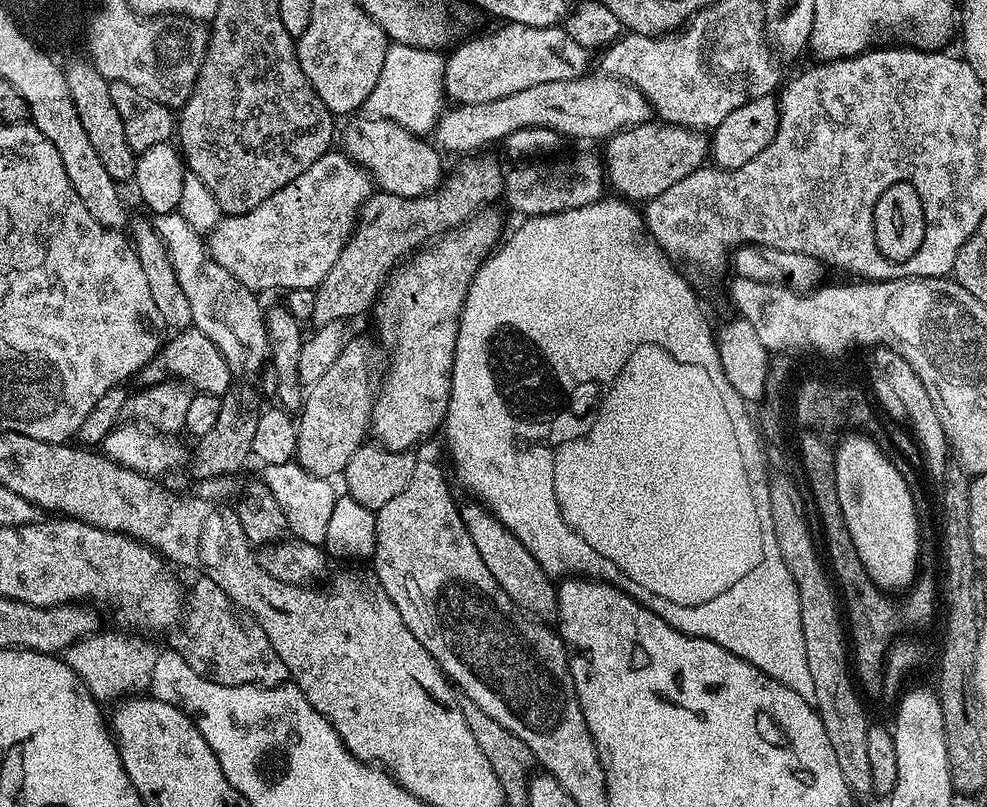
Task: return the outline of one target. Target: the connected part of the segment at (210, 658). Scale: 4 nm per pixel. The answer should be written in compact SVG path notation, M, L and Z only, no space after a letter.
M200 578L193 588L187 589L179 632L175 651L180 652L182 658L186 658L186 666L190 666L190 670L204 680L222 686L256 684L259 688L289 683L286 662L282 662L274 646L270 646L266 630L258 626L253 616L237 608L226 590L222 590L222 586L214 586L210 579Z

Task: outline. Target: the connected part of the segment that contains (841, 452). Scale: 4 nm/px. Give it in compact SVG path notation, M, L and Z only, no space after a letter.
M859 434L860 436L848 436L840 445L835 445L834 455L836 457L836 485L838 486L838 502L842 502L842 514L846 518L846 530L850 530L850 538L854 538L854 550L858 550L858 558L862 558L862 562L866 566L866 570L870 574L870 578L880 589L888 594L911 589L913 581L916 578L917 564L922 557L922 529L919 518L915 514L914 498L911 497L911 490L906 482L903 481L901 474L898 474L890 458L887 457L883 447L876 445L877 441L867 434Z

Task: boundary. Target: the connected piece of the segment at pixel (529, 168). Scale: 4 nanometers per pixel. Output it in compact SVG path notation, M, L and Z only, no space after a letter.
M584 152L580 157L568 156L565 160L553 159L553 164L544 162L524 162L521 168L508 168L504 178L504 190L502 193L503 203L508 203L520 218L529 216L549 216L555 212L565 212L566 210L578 210L578 206L590 206L598 202L606 192L606 173L604 162L599 155L591 156Z

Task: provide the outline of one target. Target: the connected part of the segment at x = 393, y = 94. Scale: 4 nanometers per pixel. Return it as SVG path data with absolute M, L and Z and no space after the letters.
M389 43L382 74L378 74L382 82L378 82L374 90L382 90L382 94L392 100L394 108L398 108L392 119L395 124L401 124L413 134L428 134L435 129L436 95L439 97L444 87L444 62L445 57L439 51Z

